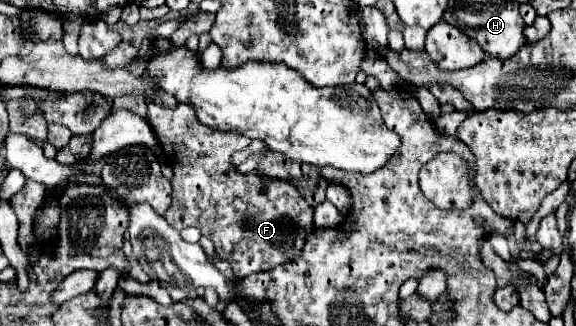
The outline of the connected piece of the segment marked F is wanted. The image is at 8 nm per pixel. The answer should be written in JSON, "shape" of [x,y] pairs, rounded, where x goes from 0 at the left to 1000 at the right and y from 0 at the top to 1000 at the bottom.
{"shape":[[[255,310],[255,328],[259,383],[269,402],[273,433],[280,439],[280,457],[300,518],[300,623],[286,653],[286,672],[300,702],[314,709],[321,696],[342,696],[352,721],[359,721],[370,739],[377,782],[401,807],[411,856],[432,850],[436,837],[467,831],[484,807],[512,794],[526,770],[530,733],[543,709],[543,641],[519,598],[516,574],[498,549],[446,531],[418,537],[411,531],[411,512],[401,500],[401,475],[408,463],[429,454],[436,426],[405,402],[370,402],[370,390],[356,390],[342,365],[339,340],[321,316],[311,316],[300,340],[283,334],[262,310]]]}

